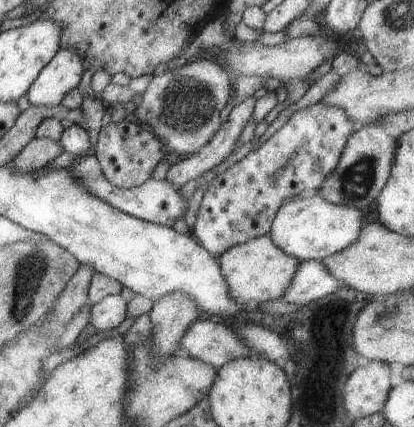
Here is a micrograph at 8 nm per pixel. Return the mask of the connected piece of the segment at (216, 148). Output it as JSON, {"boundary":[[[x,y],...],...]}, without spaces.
{"boundary":[[[250,96],[236,104],[228,121],[220,126],[214,137],[198,153],[171,165],[166,180],[175,188],[181,189],[190,179],[196,179],[222,163],[233,151],[236,139],[252,117],[256,100],[254,96]]]}

